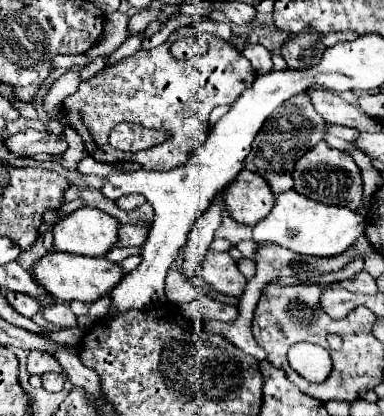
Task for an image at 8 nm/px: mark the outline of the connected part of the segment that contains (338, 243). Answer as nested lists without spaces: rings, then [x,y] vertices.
[[[295,189],[277,195],[273,211],[253,227],[253,241],[271,241],[283,245],[299,255],[333,257],[343,253],[359,235],[365,233],[365,217],[347,207],[325,205],[303,197]]]

